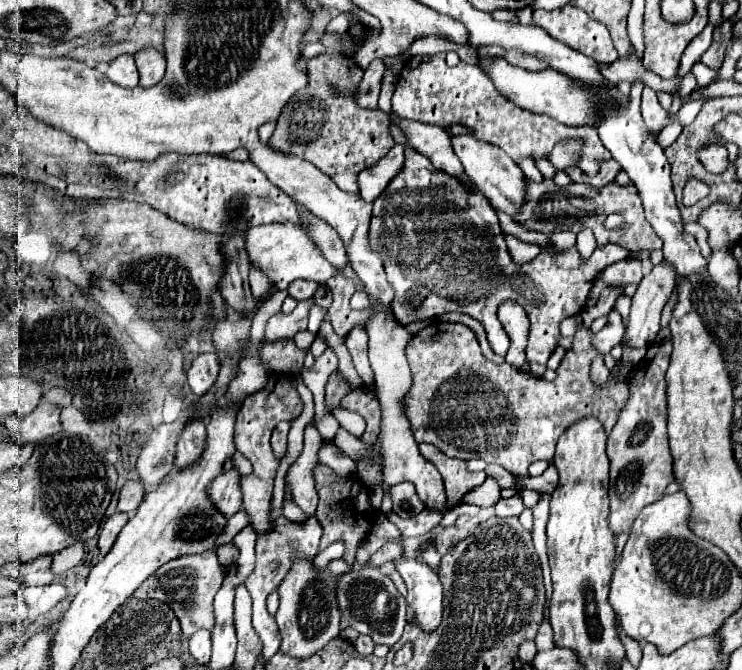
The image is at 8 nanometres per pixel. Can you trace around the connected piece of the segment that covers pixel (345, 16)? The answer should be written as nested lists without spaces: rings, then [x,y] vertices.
[[[340,13],[332,18],[327,26],[327,31],[330,33],[342,34],[348,31],[350,21],[349,13]]]

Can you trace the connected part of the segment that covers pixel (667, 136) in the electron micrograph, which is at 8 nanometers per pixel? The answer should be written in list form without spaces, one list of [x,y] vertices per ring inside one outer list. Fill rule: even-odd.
[[[678,122],[666,126],[658,135],[659,144],[663,148],[670,146],[678,138],[682,129],[683,126]]]

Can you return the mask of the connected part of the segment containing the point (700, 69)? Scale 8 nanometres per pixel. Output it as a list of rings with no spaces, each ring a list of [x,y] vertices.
[[[701,62],[694,64],[692,68],[698,86],[706,86],[716,79],[717,71],[704,66]]]

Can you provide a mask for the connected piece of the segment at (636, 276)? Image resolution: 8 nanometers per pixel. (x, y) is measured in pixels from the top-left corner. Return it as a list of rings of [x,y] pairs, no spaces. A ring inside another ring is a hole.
[[[628,257],[628,259],[622,259],[618,263],[612,263],[596,279],[594,289],[588,293],[586,307],[592,307],[596,303],[596,299],[600,297],[600,293],[604,291],[606,285],[614,285],[614,287],[630,285],[630,283],[638,283],[640,279],[642,279],[642,261],[640,259]]]

